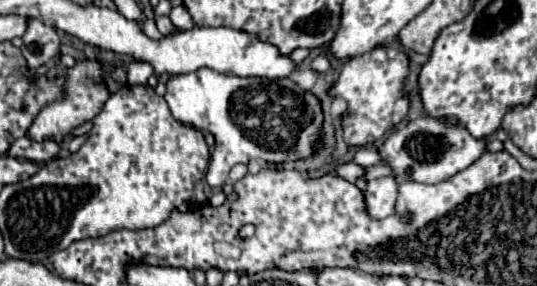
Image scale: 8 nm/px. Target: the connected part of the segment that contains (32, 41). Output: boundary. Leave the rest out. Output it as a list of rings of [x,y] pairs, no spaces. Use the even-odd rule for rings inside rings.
[[[30,18],[30,28],[22,36],[22,40],[22,54],[26,56],[30,68],[38,68],[60,54],[60,38],[56,30],[40,20]]]

